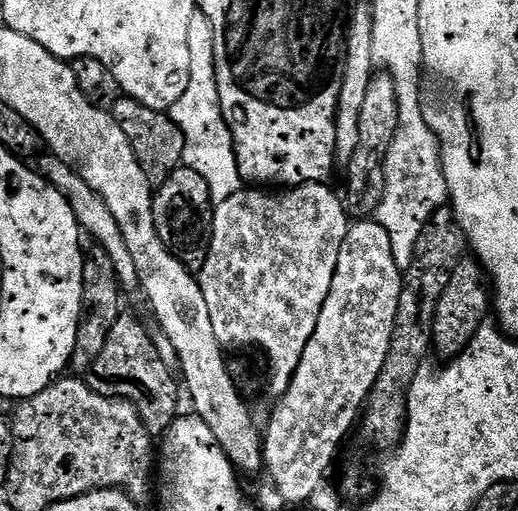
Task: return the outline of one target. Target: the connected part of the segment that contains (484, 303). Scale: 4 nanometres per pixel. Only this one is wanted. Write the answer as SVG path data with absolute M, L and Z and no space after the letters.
M465 256L454 268L450 281L442 292L442 300L438 300L438 312L434 312L432 325L432 350L440 353L444 360L457 358L474 340L480 326L485 325L490 314L490 279L483 266L475 257Z

